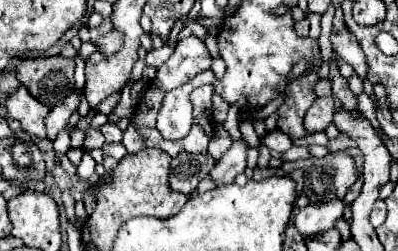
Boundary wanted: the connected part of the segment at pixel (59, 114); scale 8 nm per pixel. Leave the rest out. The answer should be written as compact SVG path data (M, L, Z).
M73 93L67 99L63 99L61 105L57 105L49 111L49 115L45 117L45 127L47 127L47 139L49 141L55 141L57 133L67 129L69 117L71 117L73 111L77 111L77 107L79 107L79 97L77 97L77 93Z

